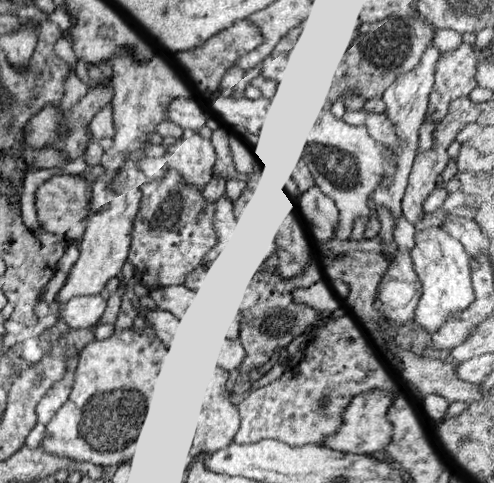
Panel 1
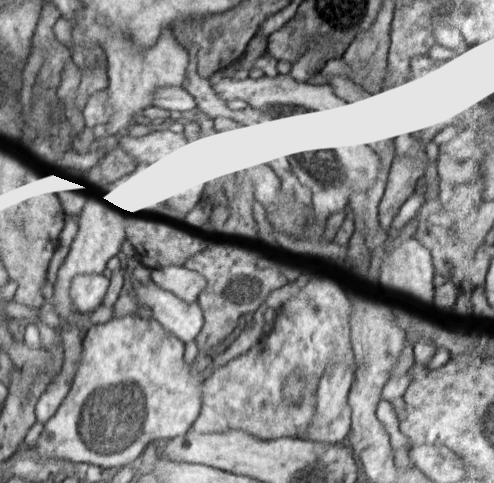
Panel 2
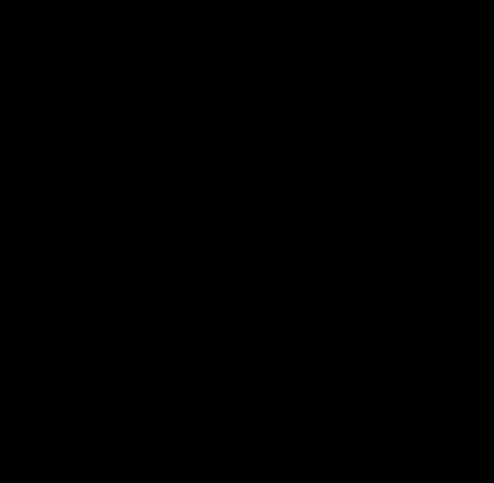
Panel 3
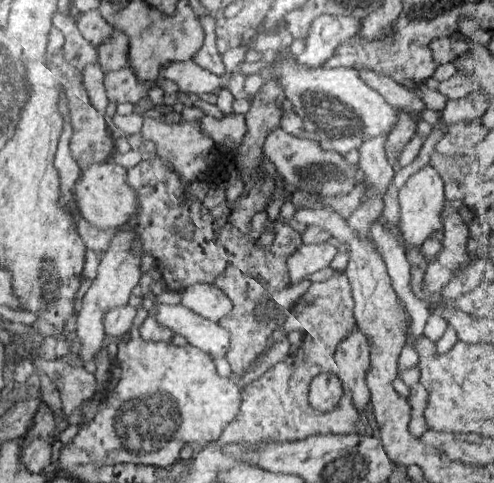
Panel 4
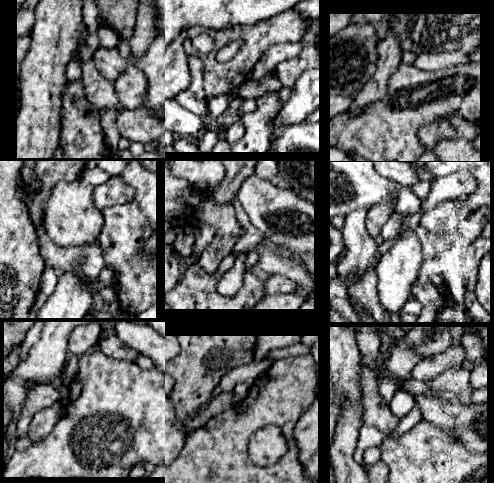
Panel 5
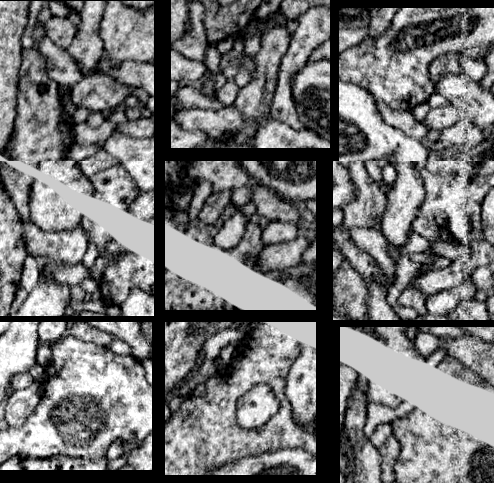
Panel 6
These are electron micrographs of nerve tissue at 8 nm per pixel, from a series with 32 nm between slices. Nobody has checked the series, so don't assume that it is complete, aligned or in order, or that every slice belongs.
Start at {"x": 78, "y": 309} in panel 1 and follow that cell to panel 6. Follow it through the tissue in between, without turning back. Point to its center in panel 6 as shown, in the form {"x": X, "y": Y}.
{"x": 54, "y": 326}

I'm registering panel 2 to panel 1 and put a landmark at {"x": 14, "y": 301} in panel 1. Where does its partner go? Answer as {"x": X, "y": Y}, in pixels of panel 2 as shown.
{"x": 18, "y": 279}

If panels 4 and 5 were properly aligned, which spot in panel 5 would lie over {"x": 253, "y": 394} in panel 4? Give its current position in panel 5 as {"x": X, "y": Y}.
{"x": 194, "y": 441}

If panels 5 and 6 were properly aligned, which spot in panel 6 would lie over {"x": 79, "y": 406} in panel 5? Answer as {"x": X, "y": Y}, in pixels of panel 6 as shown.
{"x": 54, "y": 387}

